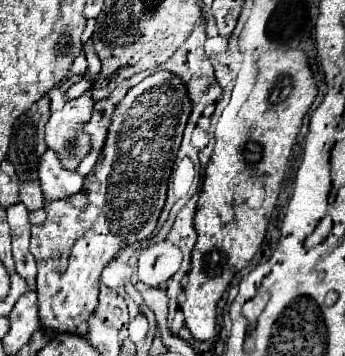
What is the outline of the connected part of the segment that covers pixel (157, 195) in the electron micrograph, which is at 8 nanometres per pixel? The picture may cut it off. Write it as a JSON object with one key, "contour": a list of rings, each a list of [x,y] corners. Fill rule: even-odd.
{"contour":[[[168,70],[150,74],[128,90],[128,94],[116,104],[106,144],[96,160],[96,166],[84,178],[82,190],[60,200],[44,202],[46,220],[44,224],[32,226],[30,252],[38,264],[38,308],[40,322],[46,330],[50,328],[54,332],[74,332],[86,336],[86,322],[98,302],[98,278],[102,268],[118,254],[118,250],[144,240],[154,232],[156,220],[166,202],[166,184],[172,174],[190,108],[190,94],[186,94],[186,86],[178,76]]]}

